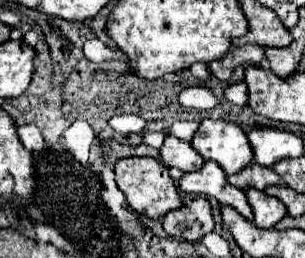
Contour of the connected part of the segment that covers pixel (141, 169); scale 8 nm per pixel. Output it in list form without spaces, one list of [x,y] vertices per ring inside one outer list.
[[[122,158],[122,160],[116,160],[114,174],[116,174],[116,184],[126,194],[130,208],[142,216],[158,220],[166,212],[182,206],[182,198],[178,194],[178,188],[172,182],[168,168],[160,160],[154,160],[154,158]]]

